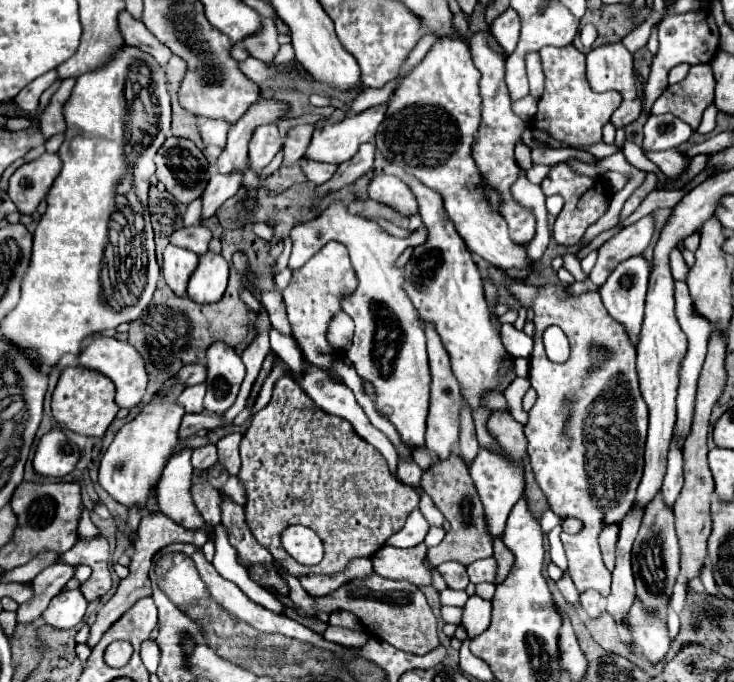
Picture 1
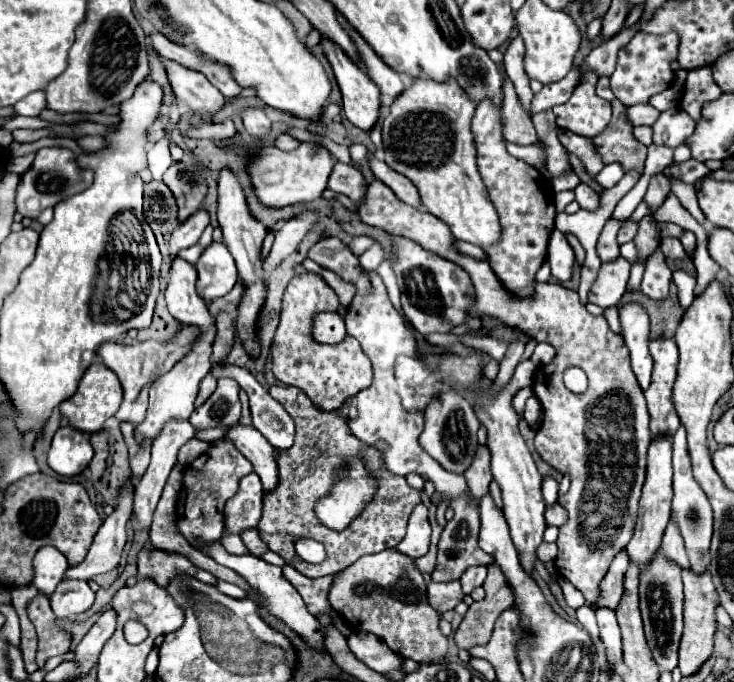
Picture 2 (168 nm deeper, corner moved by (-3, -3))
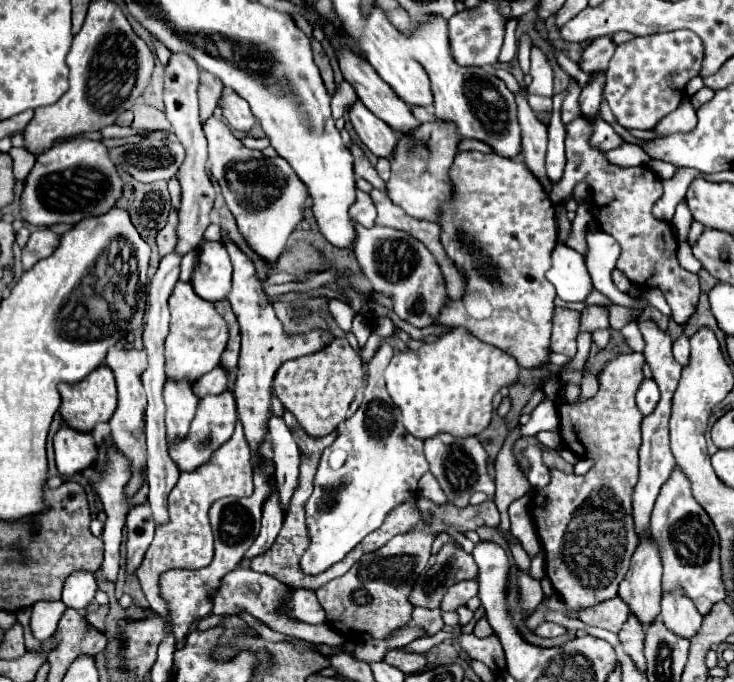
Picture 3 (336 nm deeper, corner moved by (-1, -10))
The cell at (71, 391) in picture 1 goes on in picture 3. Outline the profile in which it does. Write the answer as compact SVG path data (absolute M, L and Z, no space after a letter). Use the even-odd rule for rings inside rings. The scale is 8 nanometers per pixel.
M100 364L94 372L90 372L86 378L82 378L76 384L58 384L58 392L62 396L60 414L72 426L80 432L92 432L92 428L98 422L108 422L116 410L116 384L114 374L106 364Z

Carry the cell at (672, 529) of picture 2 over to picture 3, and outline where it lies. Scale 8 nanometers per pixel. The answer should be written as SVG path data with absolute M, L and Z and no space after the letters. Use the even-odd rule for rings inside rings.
M670 592L662 596L662 622L670 632L680 638L692 638L698 634L702 626L702 616L690 604L690 600L682 598L680 592Z

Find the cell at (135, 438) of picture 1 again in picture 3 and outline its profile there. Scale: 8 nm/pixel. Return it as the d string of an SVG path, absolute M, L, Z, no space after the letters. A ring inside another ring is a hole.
M178 282L170 300L170 332L166 338L166 376L190 376L198 380L202 374L210 372L220 364L220 356L228 342L228 326L224 318L216 312L214 304L202 300L190 282Z

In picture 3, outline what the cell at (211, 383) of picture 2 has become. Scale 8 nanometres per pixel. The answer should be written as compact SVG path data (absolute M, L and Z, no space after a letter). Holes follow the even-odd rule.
M216 366L212 372L204 374L194 384L194 392L198 392L198 396L202 396L202 398L208 396L208 394L226 392L228 388L230 388L230 380L228 380L228 374L222 366Z

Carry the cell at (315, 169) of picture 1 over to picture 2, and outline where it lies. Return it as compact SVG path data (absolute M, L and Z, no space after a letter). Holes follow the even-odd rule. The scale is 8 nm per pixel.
M336 163L334 171L328 179L328 189L342 193L346 197L350 197L352 201L360 201L366 193L366 185L364 185L364 177L362 173L348 163Z

